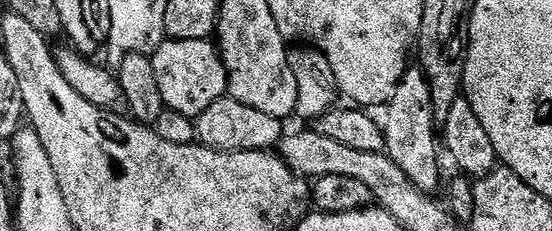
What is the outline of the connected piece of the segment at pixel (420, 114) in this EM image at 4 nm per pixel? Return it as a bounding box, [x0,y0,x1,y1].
[383,67,441,193]

